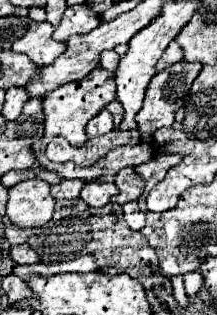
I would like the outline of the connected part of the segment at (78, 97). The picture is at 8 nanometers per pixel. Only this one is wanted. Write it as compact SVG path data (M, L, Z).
M97 67L93 69L83 81L73 81L71 85L61 85L59 89L53 89L51 93L43 95L43 115L45 115L45 133L43 137L33 145L33 151L37 153L37 161L41 167L57 173L65 173L65 163L57 165L45 159L45 147L53 137L65 137L71 145L79 147L87 141L85 125L91 117L95 117L105 105L109 105L115 99L115 77L109 75L105 69Z

